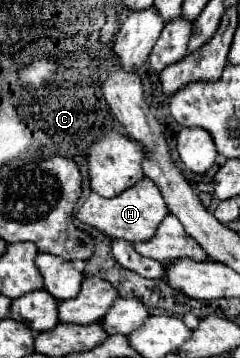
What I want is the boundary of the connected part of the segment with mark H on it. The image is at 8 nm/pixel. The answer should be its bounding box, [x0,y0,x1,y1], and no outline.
[77,178,169,242]

